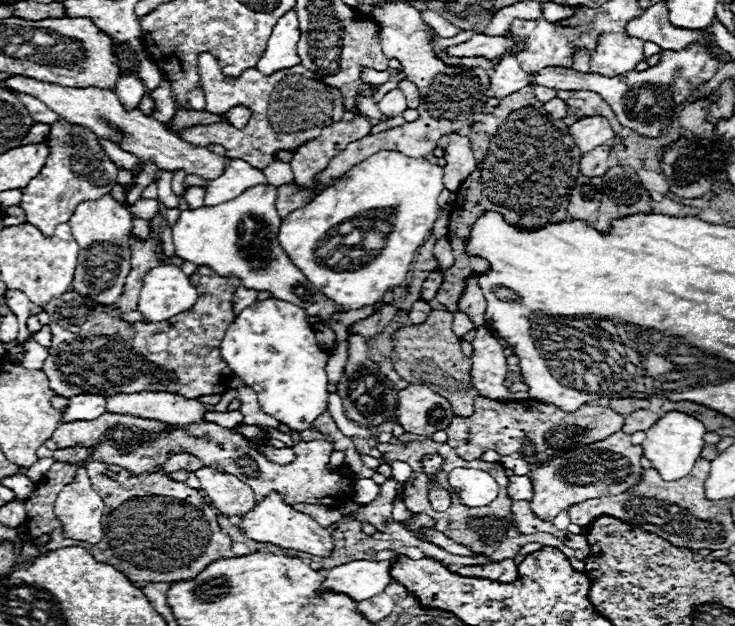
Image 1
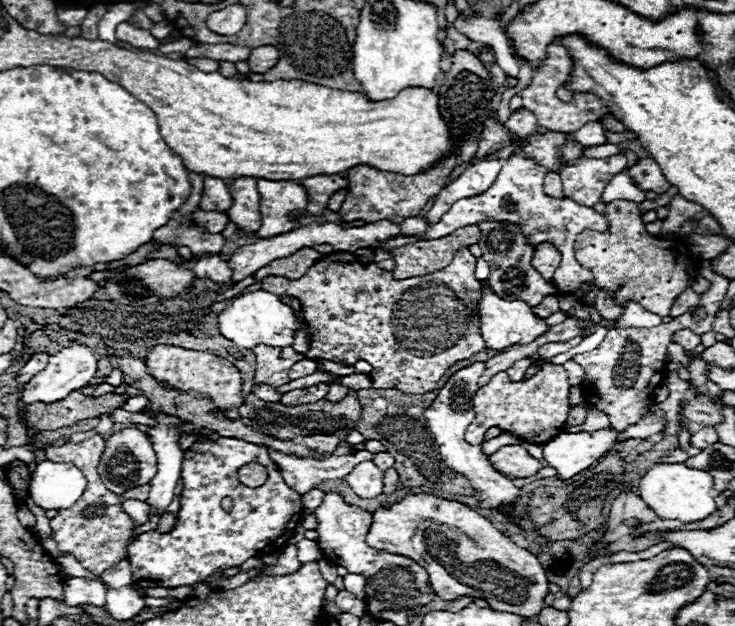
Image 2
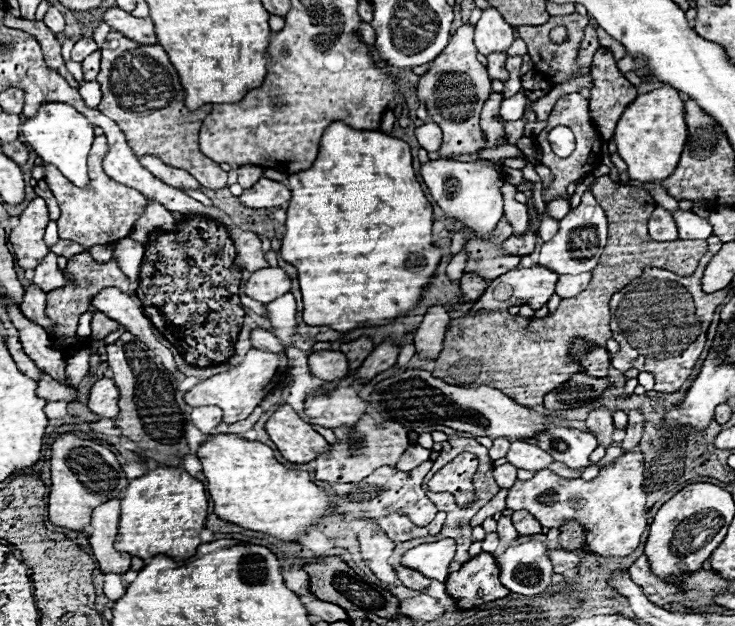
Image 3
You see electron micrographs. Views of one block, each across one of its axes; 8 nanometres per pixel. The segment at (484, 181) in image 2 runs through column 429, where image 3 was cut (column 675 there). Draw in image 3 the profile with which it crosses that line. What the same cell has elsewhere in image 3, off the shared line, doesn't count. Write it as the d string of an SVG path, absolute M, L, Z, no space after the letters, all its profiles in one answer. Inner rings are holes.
M674 210L672 216L678 224L680 240L706 240L708 236L712 236L712 226L706 218L700 218L688 210Z

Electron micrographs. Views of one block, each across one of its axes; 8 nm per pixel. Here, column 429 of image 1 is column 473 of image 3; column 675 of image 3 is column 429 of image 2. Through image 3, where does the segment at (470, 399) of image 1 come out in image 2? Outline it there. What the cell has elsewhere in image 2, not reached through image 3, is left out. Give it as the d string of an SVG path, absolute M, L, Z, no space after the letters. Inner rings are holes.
M470 224L438 240L424 240L400 246L396 250L390 250L390 256L394 258L396 264L392 274L396 280L402 280L436 272L452 262L454 252L478 244L478 240L480 240L480 228L476 224Z

